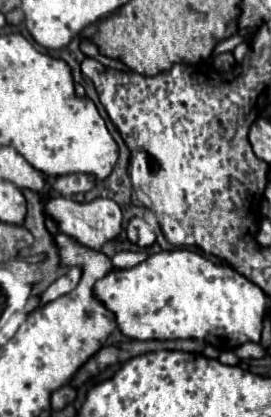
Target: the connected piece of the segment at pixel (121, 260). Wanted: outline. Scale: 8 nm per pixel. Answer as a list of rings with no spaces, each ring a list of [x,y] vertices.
[[[122,251],[116,253],[111,261],[117,269],[130,269],[130,267],[136,267],[140,265],[142,261],[148,259],[148,253],[146,251]]]

